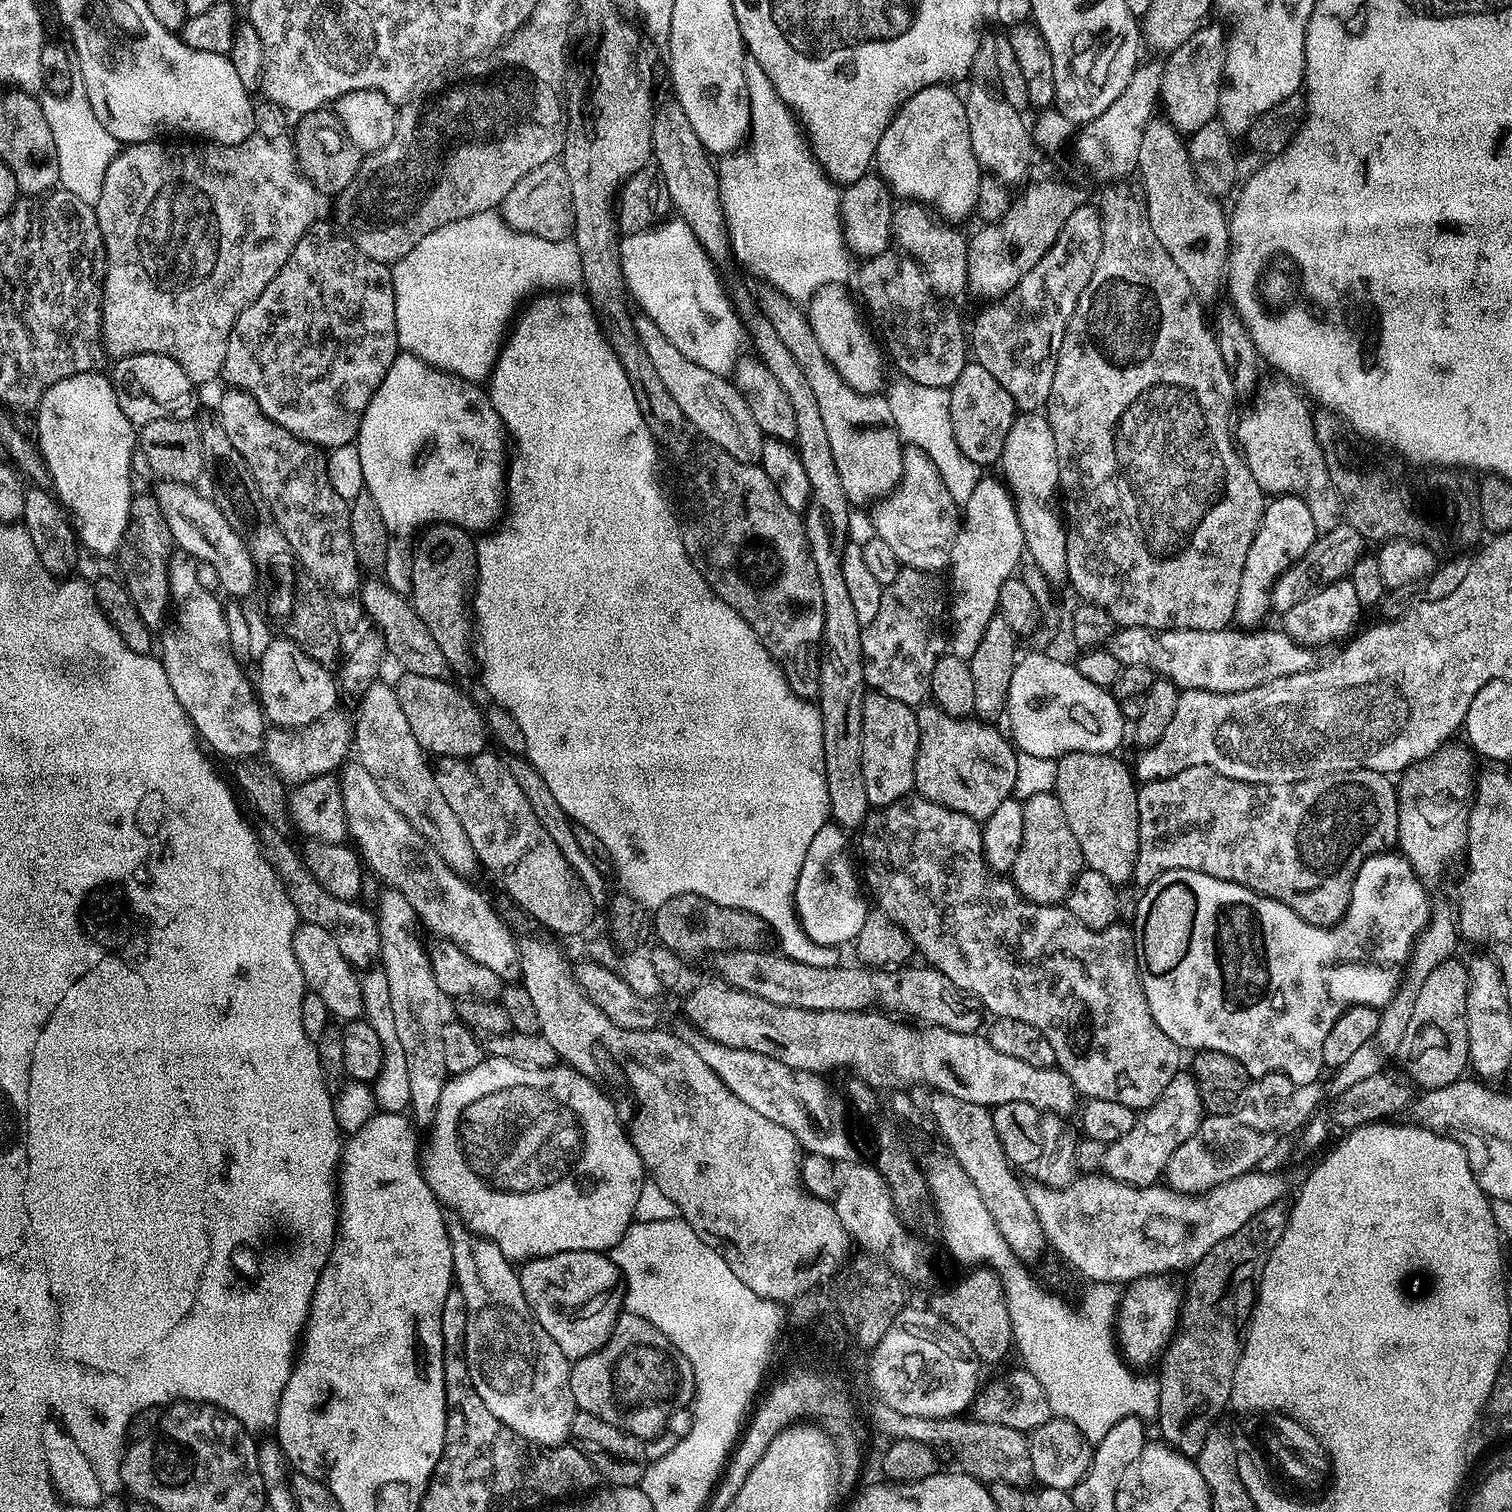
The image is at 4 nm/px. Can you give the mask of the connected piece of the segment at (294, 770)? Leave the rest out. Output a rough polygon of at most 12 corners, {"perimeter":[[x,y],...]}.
{"perimeter":[[340,708],[304,728],[269,727],[262,754],[293,788],[349,759],[356,722]]}

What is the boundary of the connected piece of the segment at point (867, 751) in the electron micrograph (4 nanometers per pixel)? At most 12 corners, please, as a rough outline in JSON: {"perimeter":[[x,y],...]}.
{"perimeter":[[875,690],[862,706],[869,805],[916,783],[920,731],[911,704]]}

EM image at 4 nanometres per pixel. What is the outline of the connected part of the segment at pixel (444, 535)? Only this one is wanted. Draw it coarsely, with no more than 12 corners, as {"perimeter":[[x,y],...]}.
{"perimeter":[[419,537],[410,603],[451,669],[476,668],[476,540]]}

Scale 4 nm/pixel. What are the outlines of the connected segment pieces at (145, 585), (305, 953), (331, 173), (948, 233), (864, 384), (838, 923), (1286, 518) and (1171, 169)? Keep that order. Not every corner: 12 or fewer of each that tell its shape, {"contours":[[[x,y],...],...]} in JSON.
{"contours":[[[133,495],[118,561],[142,622],[165,627],[174,545],[155,495]],[[297,925],[305,985],[333,1017],[359,1019],[361,979],[335,933]],[[335,111],[305,112],[297,165],[335,197],[358,174],[360,147]],[[922,204],[892,217],[899,251],[924,269],[937,297],[965,295],[965,233]],[[840,282],[808,316],[834,370],[855,392],[886,384],[886,356]],[[849,833],[814,834],[796,883],[799,927],[851,945],[870,905],[856,889]],[[1297,496],[1267,501],[1246,554],[1235,623],[1256,630],[1272,588],[1318,538]],[[1162,118],[1137,173],[1154,236],[1201,305],[1222,292],[1228,216]]]}

